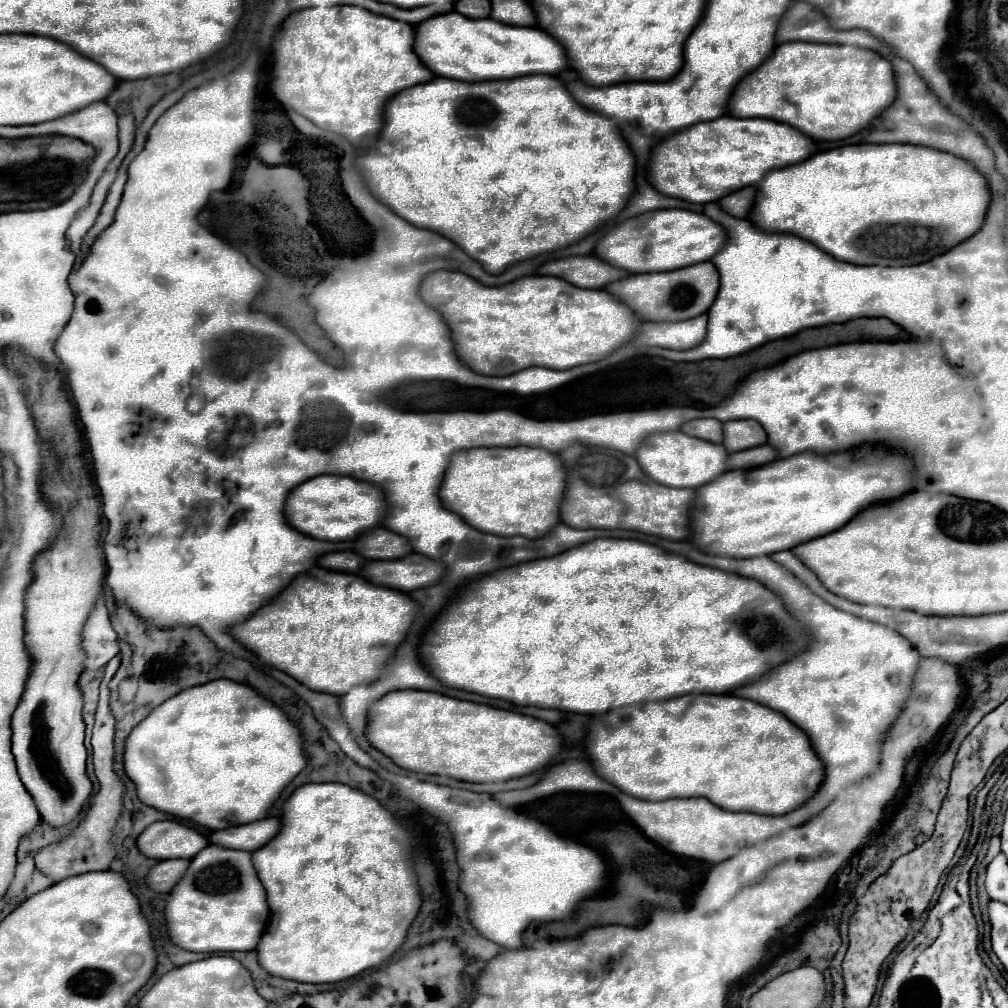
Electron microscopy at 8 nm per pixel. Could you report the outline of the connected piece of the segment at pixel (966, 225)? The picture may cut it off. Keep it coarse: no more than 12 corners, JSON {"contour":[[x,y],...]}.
{"contour":[[840,146],[768,172],[750,220],[852,264],[974,236],[968,160]]}

